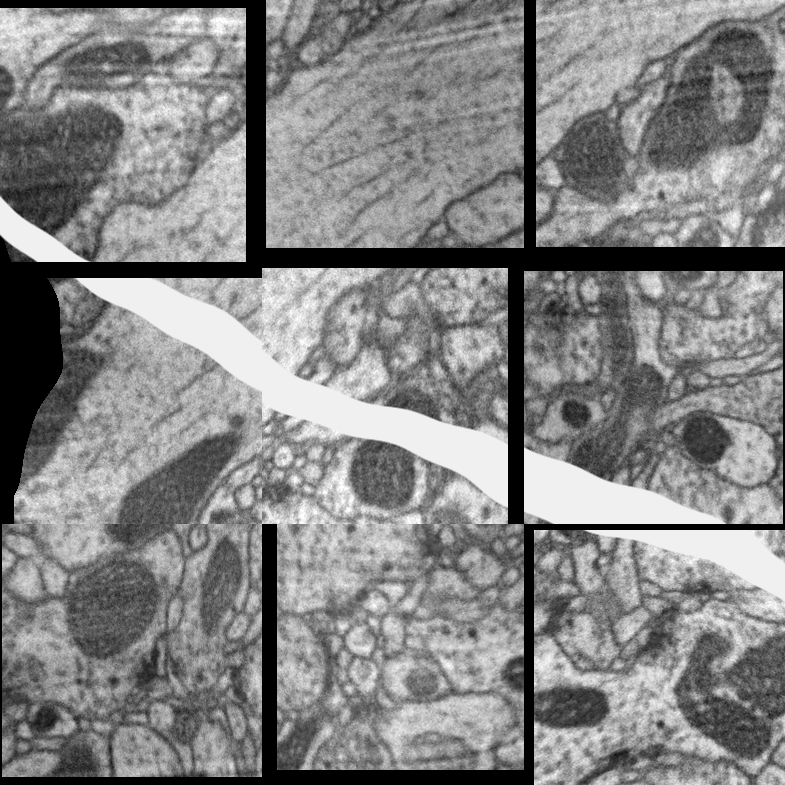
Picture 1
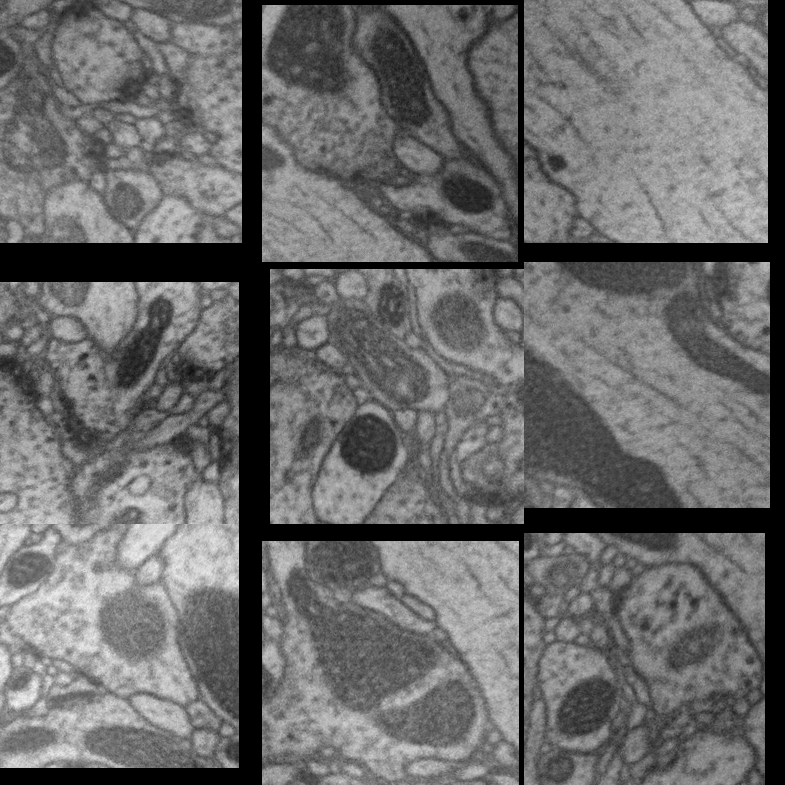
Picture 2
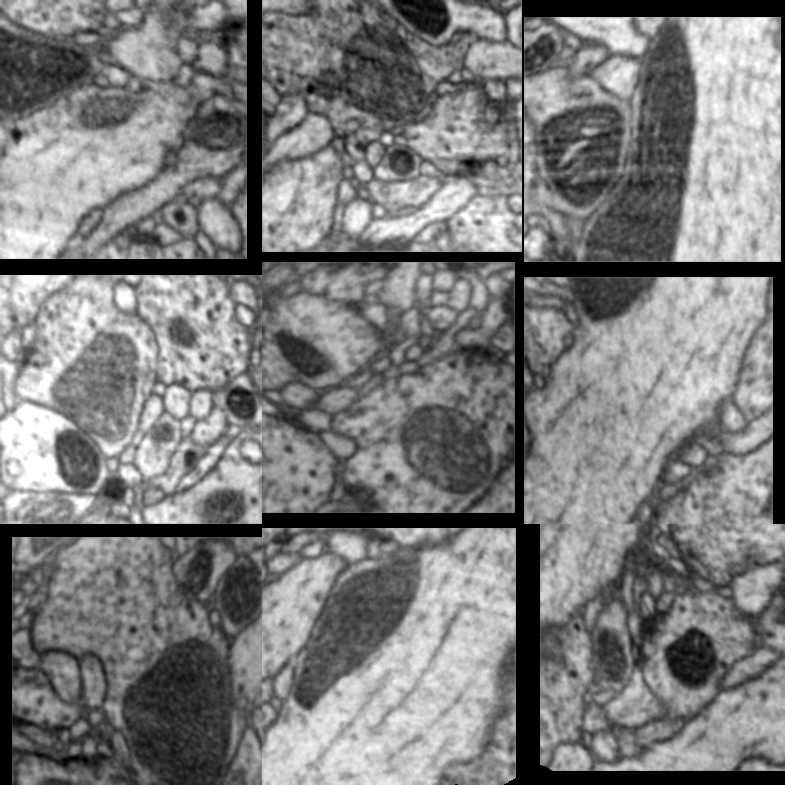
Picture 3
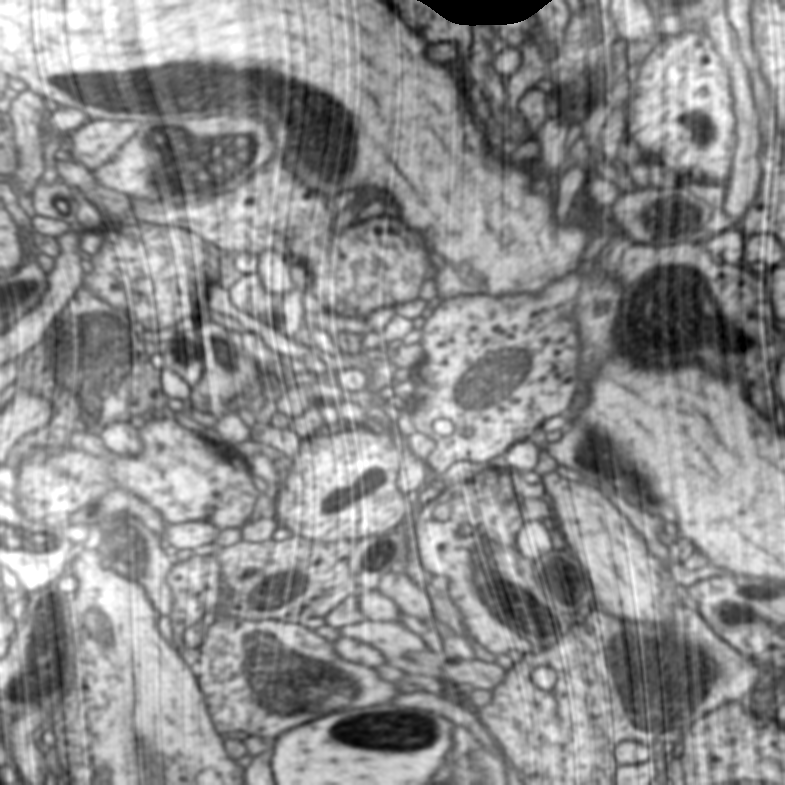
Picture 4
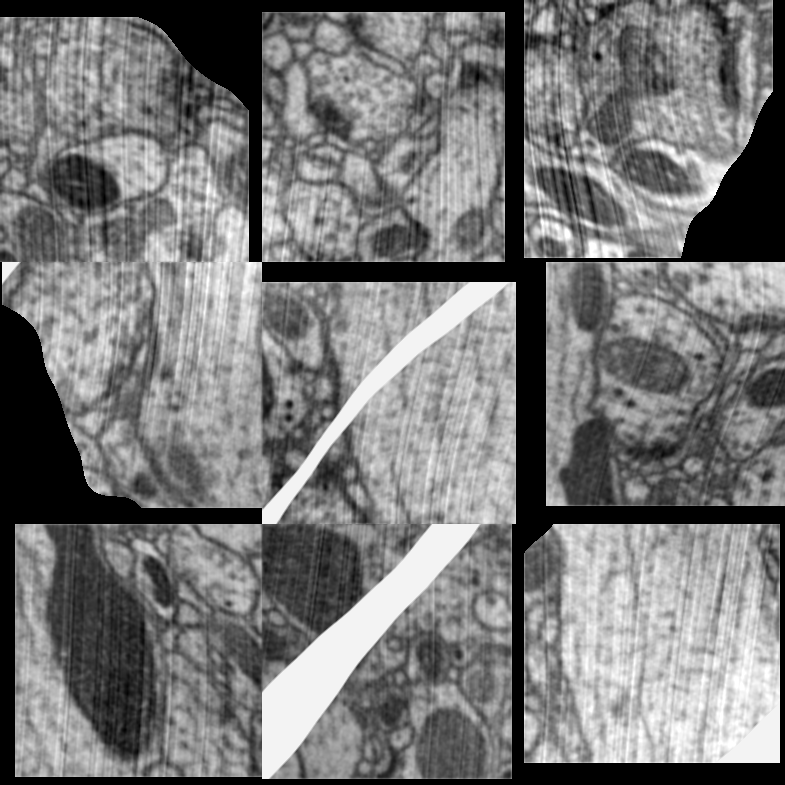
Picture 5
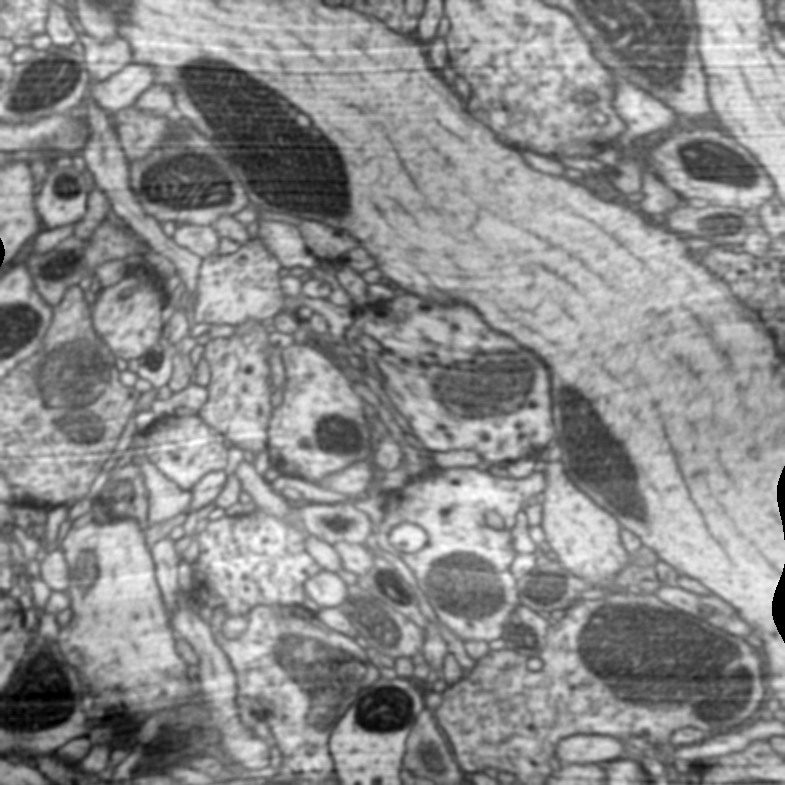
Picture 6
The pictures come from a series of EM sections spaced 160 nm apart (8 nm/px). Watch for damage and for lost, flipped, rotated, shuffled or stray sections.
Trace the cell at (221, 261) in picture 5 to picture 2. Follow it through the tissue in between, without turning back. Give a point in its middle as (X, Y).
(206, 511)

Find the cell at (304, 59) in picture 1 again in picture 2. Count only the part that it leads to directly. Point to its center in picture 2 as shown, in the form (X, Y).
(718, 14)

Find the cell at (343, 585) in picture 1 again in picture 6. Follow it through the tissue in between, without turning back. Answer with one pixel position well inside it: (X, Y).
(238, 399)

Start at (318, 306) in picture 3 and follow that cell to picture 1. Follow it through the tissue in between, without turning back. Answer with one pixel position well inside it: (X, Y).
(376, 472)

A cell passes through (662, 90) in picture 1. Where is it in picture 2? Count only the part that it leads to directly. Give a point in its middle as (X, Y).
(380, 600)

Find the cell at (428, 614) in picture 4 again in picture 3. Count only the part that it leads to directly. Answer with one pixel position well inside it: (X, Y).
(205, 433)

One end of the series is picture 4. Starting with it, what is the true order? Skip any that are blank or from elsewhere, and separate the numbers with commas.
4, 3, 6, 5, 2, 1

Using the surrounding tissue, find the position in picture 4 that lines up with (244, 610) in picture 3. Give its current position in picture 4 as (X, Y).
(573, 577)

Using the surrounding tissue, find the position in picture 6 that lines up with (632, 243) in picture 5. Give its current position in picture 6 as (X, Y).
(10, 257)

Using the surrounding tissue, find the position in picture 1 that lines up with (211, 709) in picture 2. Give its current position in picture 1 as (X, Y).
(178, 530)

